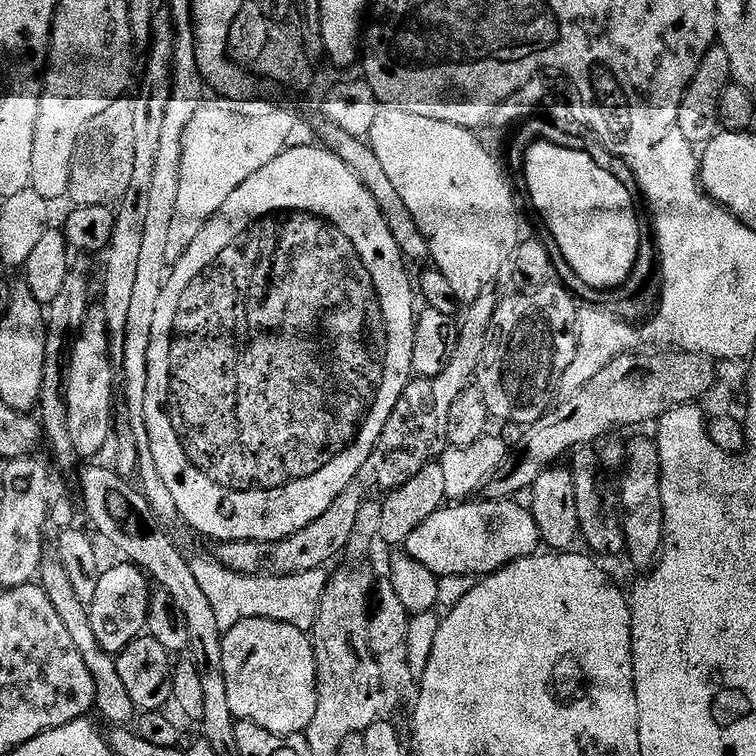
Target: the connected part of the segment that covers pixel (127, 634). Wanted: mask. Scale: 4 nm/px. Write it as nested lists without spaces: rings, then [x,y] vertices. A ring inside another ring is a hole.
[[[119,562],[113,568],[105,567],[100,573],[98,590],[94,590],[94,602],[89,607],[90,622],[94,626],[94,635],[97,636],[102,650],[118,654],[130,642],[134,642],[148,627],[148,607],[152,601],[153,589],[150,585],[149,577],[140,568],[127,562]]]

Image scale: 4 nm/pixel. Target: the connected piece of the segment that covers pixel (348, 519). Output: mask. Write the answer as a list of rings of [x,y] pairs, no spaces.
[[[492,290],[483,292],[473,304],[467,305],[463,309],[458,320],[460,337],[454,346],[454,354],[450,354],[450,362],[446,362],[446,370],[442,370],[442,374],[437,376],[421,376],[408,381],[406,390],[402,390],[402,398],[398,398],[398,406],[394,406],[394,414],[390,414],[370,458],[362,466],[362,470],[358,470],[354,482],[350,482],[350,486],[346,486],[346,490],[342,490],[342,494],[338,494],[338,498],[334,498],[330,510],[326,510],[326,514],[322,514],[322,518],[310,522],[310,526],[306,526],[281,540],[265,544],[261,540],[234,540],[221,543],[219,545],[220,556],[218,555],[218,563],[221,568],[229,568],[238,574],[246,574],[247,576],[293,576],[294,574],[302,574],[306,570],[324,568],[339,552],[341,555],[347,549],[350,538],[354,534],[354,521],[358,518],[358,510],[362,510],[364,503],[375,493],[372,491],[376,487],[380,487],[381,493],[384,494],[393,492],[396,488],[406,486],[406,482],[410,482],[410,478],[414,478],[414,474],[418,474],[418,470],[422,470],[427,464],[439,461],[440,457],[444,455],[444,449],[449,447],[450,406],[475,381],[478,362],[482,362],[482,350],[486,346],[490,318],[494,318],[494,310],[498,303],[498,296],[495,296],[494,293],[495,291]]]

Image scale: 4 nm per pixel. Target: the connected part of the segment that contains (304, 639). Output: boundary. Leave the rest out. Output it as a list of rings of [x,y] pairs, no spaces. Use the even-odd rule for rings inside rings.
[[[250,618],[223,633],[222,670],[226,674],[226,694],[237,721],[249,720],[279,736],[295,736],[310,726],[316,709],[316,659],[309,633],[286,622]]]

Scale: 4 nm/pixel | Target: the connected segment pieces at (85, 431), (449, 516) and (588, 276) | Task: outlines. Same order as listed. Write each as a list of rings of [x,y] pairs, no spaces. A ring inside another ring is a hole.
[[[96,310],[80,327],[70,345],[70,359],[66,364],[64,401],[68,407],[70,439],[76,447],[77,457],[96,458],[108,444],[112,432],[112,371],[114,365],[110,354],[111,340],[103,311]]]
[[[481,499],[481,504],[476,502],[456,502],[451,506],[440,508],[410,538],[406,538],[402,548],[406,555],[414,562],[420,562],[426,566],[427,570],[432,571],[435,576],[474,576],[483,578],[491,576],[492,573],[504,568],[507,564],[512,564],[515,560],[524,560],[527,556],[537,555],[542,541],[539,534],[538,523],[535,522],[531,512],[525,505],[511,500],[490,500]]]
[[[551,139],[540,144],[540,148],[532,148],[532,156],[528,156],[528,184],[532,184],[532,196],[536,196],[540,212],[548,219],[547,235],[558,242],[558,250],[570,262],[574,274],[591,287],[615,286],[616,280],[624,280],[624,272],[641,259],[636,253],[636,220],[632,220],[632,207],[636,204],[628,204],[628,192],[608,172],[600,172],[588,156],[580,156],[577,147],[563,148]]]

